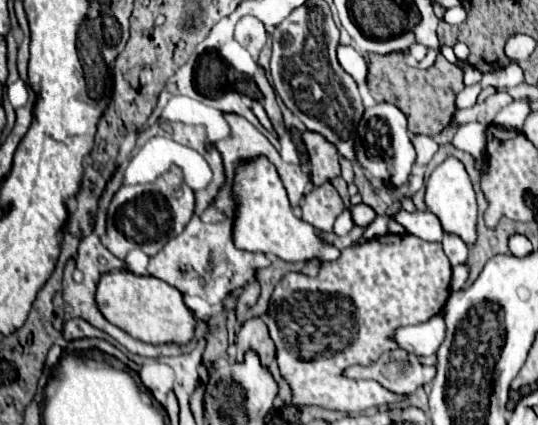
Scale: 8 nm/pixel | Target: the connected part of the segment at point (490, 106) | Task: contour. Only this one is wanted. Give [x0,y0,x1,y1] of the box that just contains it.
[453,92,513,124]

